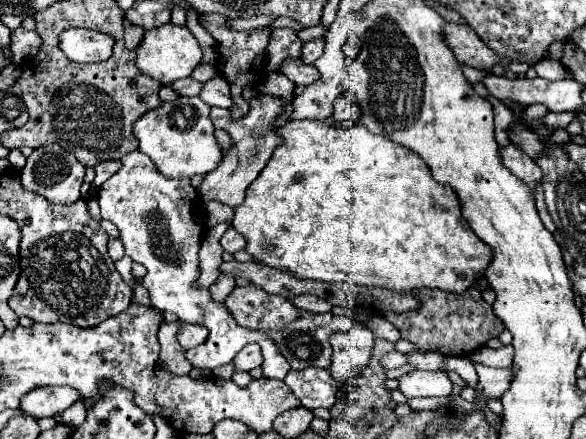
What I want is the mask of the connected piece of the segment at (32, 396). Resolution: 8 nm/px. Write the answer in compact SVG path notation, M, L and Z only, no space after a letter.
M36 387L36 391L28 391L24 399L20 399L20 407L40 419L40 417L54 417L68 409L78 399L76 389L72 387Z

